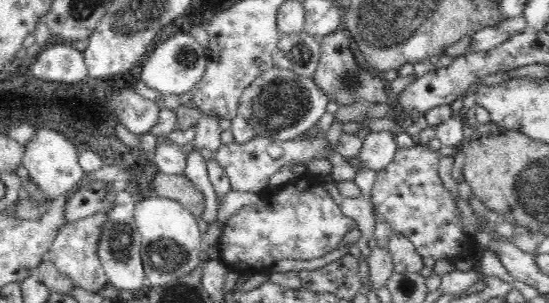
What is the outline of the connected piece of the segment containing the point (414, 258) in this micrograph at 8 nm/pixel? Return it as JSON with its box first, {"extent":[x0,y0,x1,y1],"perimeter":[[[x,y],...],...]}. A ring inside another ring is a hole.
{"extent":[388,233,423,274],"perimeter":[[[391,233],[388,239],[388,251],[394,262],[394,272],[403,274],[419,272],[423,268],[423,258],[417,254],[414,244],[402,234]]]}

